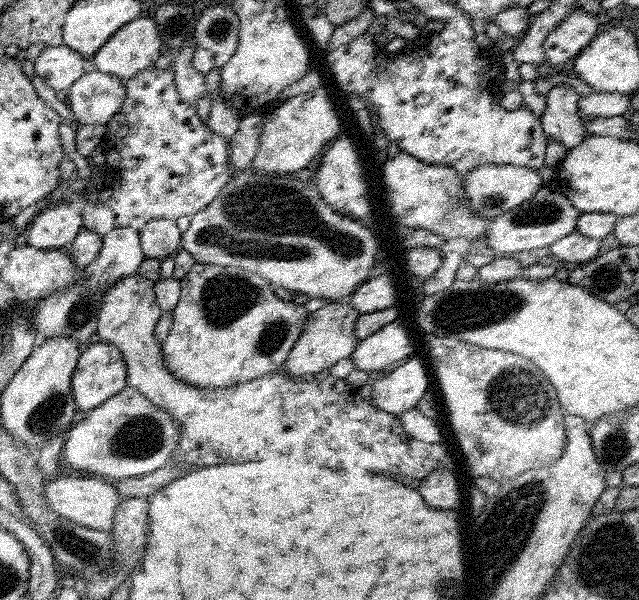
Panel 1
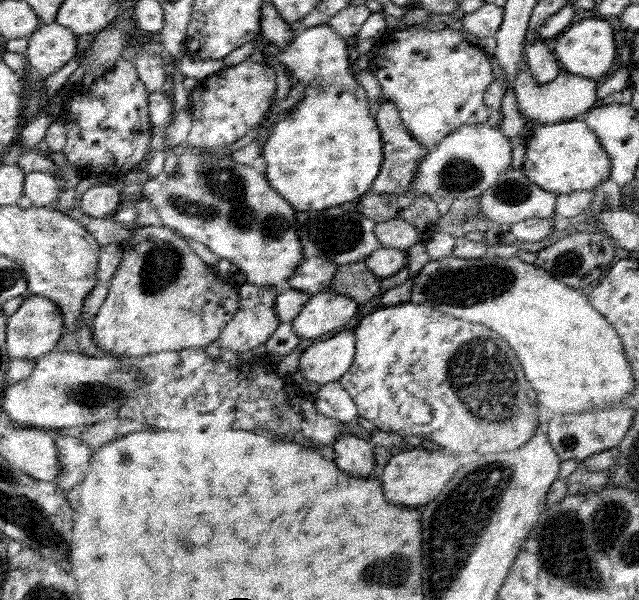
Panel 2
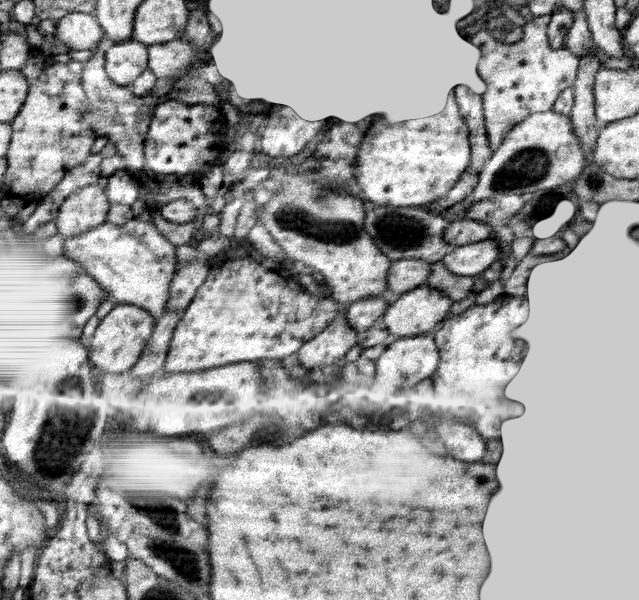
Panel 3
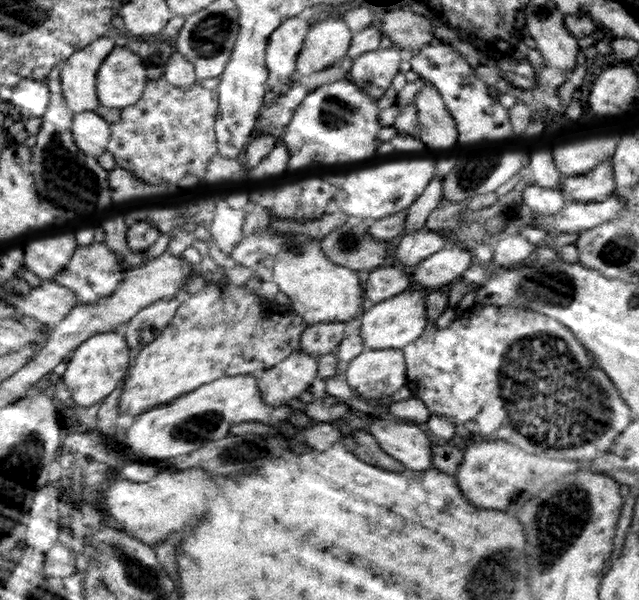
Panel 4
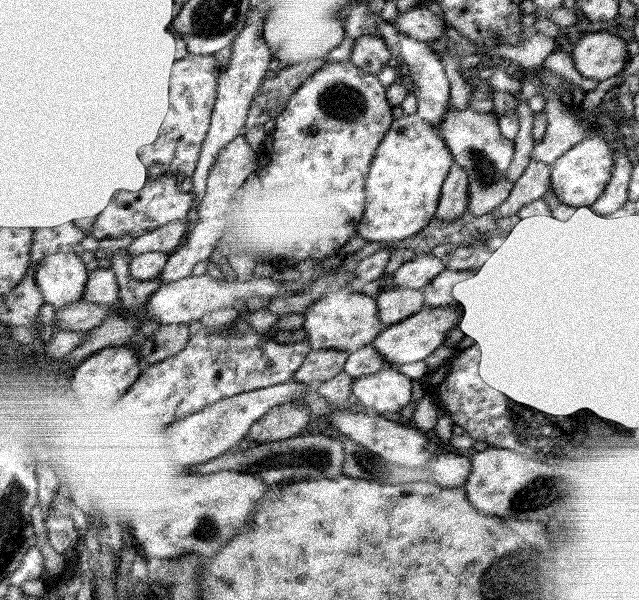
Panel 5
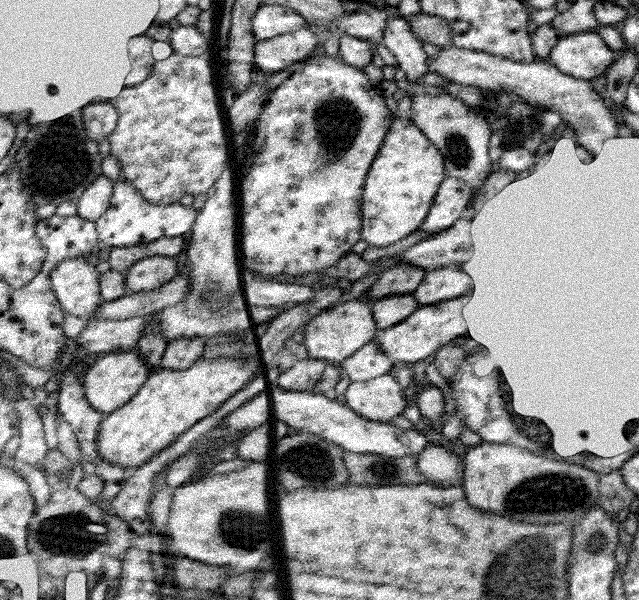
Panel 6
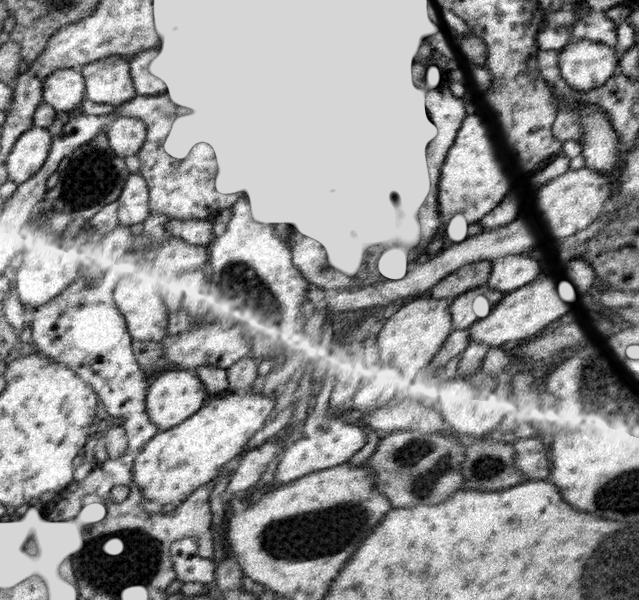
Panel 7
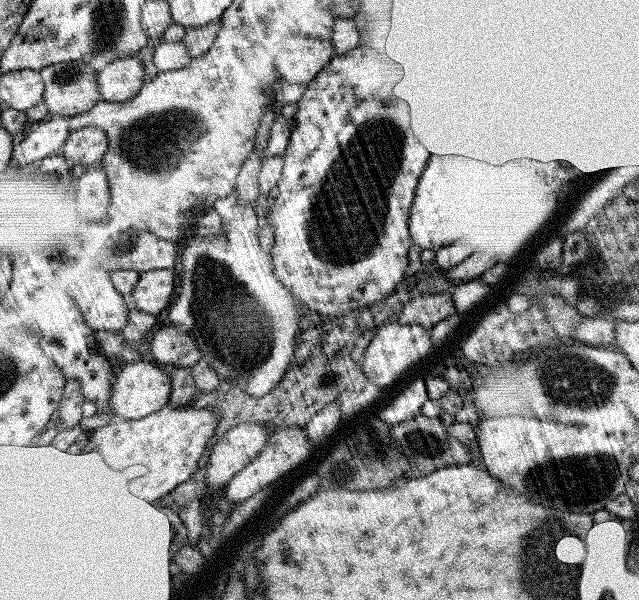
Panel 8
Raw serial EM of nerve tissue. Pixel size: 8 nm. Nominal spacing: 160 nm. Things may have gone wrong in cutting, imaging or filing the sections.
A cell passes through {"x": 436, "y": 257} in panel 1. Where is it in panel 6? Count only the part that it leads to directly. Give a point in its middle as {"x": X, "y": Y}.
{"x": 404, "y": 279}

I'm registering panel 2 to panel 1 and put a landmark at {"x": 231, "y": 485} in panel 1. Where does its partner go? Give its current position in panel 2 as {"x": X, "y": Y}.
{"x": 155, "y": 446}

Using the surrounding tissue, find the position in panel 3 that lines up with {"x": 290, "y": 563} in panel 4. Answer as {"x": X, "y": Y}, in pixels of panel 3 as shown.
{"x": 335, "y": 538}

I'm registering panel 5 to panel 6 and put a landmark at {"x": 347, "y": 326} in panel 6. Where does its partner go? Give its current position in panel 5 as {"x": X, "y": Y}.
{"x": 362, "y": 325}

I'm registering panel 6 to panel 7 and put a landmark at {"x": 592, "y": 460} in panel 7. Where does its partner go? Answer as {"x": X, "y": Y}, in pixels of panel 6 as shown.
{"x": 509, "y": 463}

